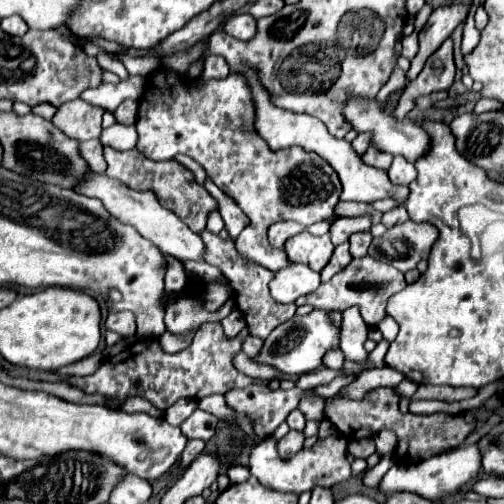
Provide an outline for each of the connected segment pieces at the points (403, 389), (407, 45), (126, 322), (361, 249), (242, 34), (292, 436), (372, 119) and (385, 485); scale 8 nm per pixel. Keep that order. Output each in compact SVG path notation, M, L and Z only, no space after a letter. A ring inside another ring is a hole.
M405 378L394 390L400 398L403 396L410 398L416 392L418 386L417 383Z
M409 34L409 36L403 36L403 52L401 52L405 58L413 58L417 54L417 34Z
M131 312L109 314L105 320L105 328L117 332L119 336L133 336L136 334L135 316Z
M357 232L349 238L349 242L351 242L351 256L363 258L367 254L369 244L371 244L371 234L369 232Z
M237 14L237 16L231 16L225 26L223 26L223 32L237 38L237 40L251 40L257 32L255 28L255 20L253 16L249 14Z
M291 430L285 438L281 438L277 442L277 452L279 456L285 456L285 460L293 454L297 454L301 448L303 448L303 442L305 442L305 436L303 432L297 432L297 430Z
M361 96L349 98L343 104L343 116L345 116L345 120L349 120L351 130L355 130L357 134L369 132L371 134L369 146L373 146L379 152L385 152L385 154L391 154L391 156L405 156L405 160L415 162L429 150L431 140L429 140L429 134L423 130L421 124L411 122L411 120L399 122L393 116L393 112L387 112L383 108L383 104L379 104L377 100L367 100L367 98L361 98Z
M471 444L467 448L451 450L439 456L431 456L429 460L421 460L417 464L395 464L381 480L379 490L381 492L413 492L429 500L437 500L441 496L457 494L457 490L465 484L471 484L477 480L481 472L481 454L477 450L477 444Z

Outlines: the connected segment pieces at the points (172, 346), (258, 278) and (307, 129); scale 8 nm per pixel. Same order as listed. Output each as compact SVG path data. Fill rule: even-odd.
M197 329L191 331L189 334L187 334L187 336L178 337L172 335L168 331L165 331L164 334L159 337L160 345L162 349L167 353L172 354L179 352L191 344L191 340L193 340L195 332L197 332Z
M203 230L199 232L201 240L205 240L205 262L217 266L229 280L231 280L231 286L235 290L235 302L239 306L239 310L243 312L245 316L245 322L249 326L249 332L261 340L267 338L267 334L273 332L273 328L277 328L279 324L283 324L285 320L293 318L295 316L295 310L297 306L295 304L277 304L271 294L269 294L269 282L273 278L273 272L259 266L259 264L253 264L251 260L245 260L245 256L241 256L235 248L235 240L233 238L219 238L217 234L209 232L209 230Z
M249 72L247 82L251 86L253 102L255 102L255 110L257 110L255 128L267 140L267 144L273 150L279 150L279 148L285 148L285 146L301 146L307 152L319 154L339 174L339 180L341 180L341 186L343 186L341 200L373 202L373 200L393 198L393 200L397 200L401 204L407 200L407 196L409 196L409 188L407 186L395 186L395 184L391 184L387 172L383 172L379 168L365 166L363 160L361 160L361 156L351 148L351 144L347 140L339 140L339 138L331 136L325 130L325 124L321 124L321 120L317 120L313 116L307 116L307 114L293 114L293 112L287 112L287 110L281 110L281 108L273 106L269 102L269 92L265 92L265 88L261 86L261 82L257 80L257 76L253 72Z

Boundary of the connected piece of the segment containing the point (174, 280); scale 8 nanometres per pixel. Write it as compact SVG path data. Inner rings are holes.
M165 255L167 260L167 274L165 274L165 290L167 294L173 294L173 292L181 292L185 286L187 286L187 274L181 266L181 261Z

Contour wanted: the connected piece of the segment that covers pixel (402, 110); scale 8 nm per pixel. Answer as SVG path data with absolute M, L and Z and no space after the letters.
M445 40L425 62L421 74L407 84L399 106L395 108L395 116L401 120L413 108L413 100L417 96L425 96L431 92L447 90L455 78L455 62L453 62L453 42Z

